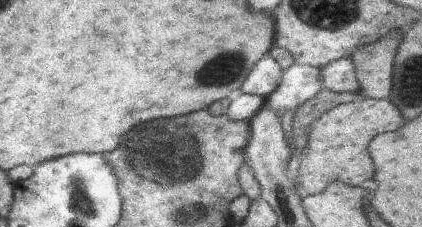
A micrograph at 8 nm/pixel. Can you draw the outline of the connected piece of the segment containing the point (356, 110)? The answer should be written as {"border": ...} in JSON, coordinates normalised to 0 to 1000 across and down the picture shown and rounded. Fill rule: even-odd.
{"border":[[[865,432],[836,458],[808,458],[789,476],[770,520],[742,546],[732,626],[723,643],[723,687],[709,722],[713,828],[723,828],[732,855],[751,855],[751,846],[765,846],[784,802],[855,819],[865,793],[879,793],[889,775],[889,749],[870,678],[874,617],[898,581],[941,573],[950,564],[950,546],[955,546],[950,502],[917,441]]]}

